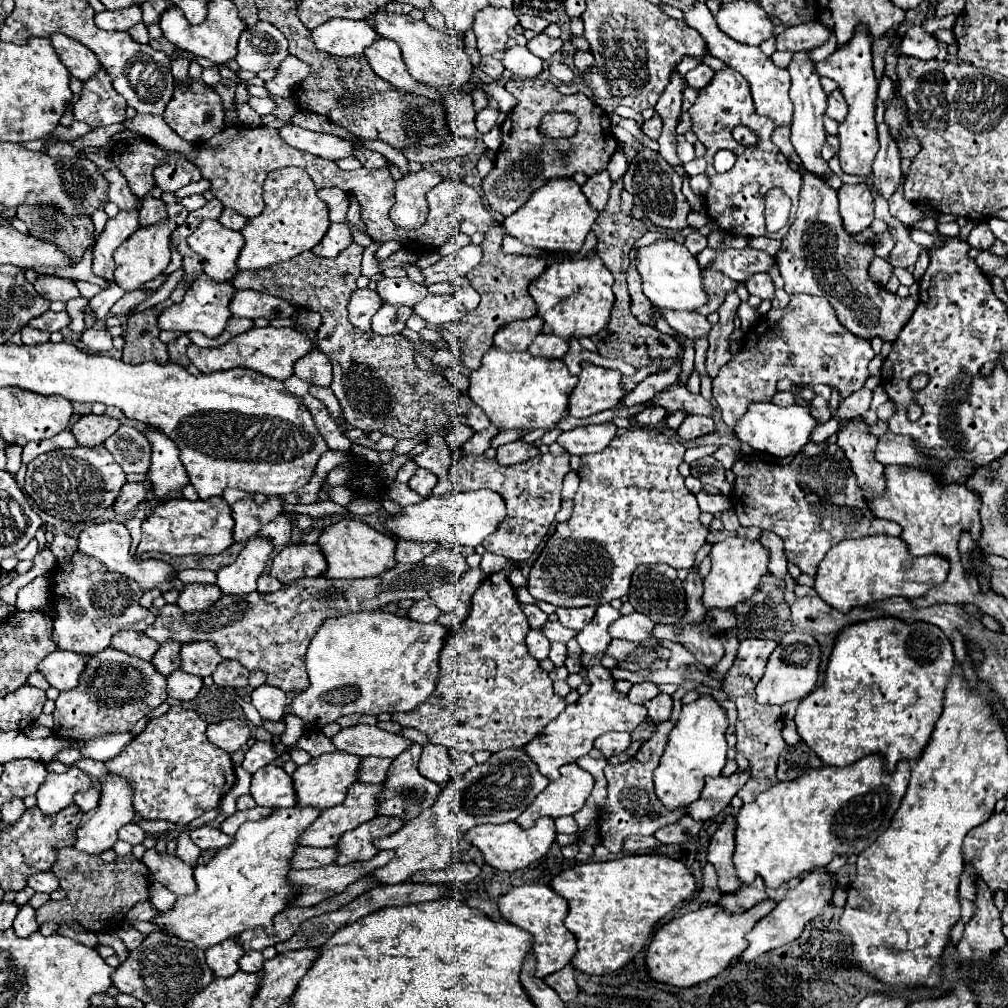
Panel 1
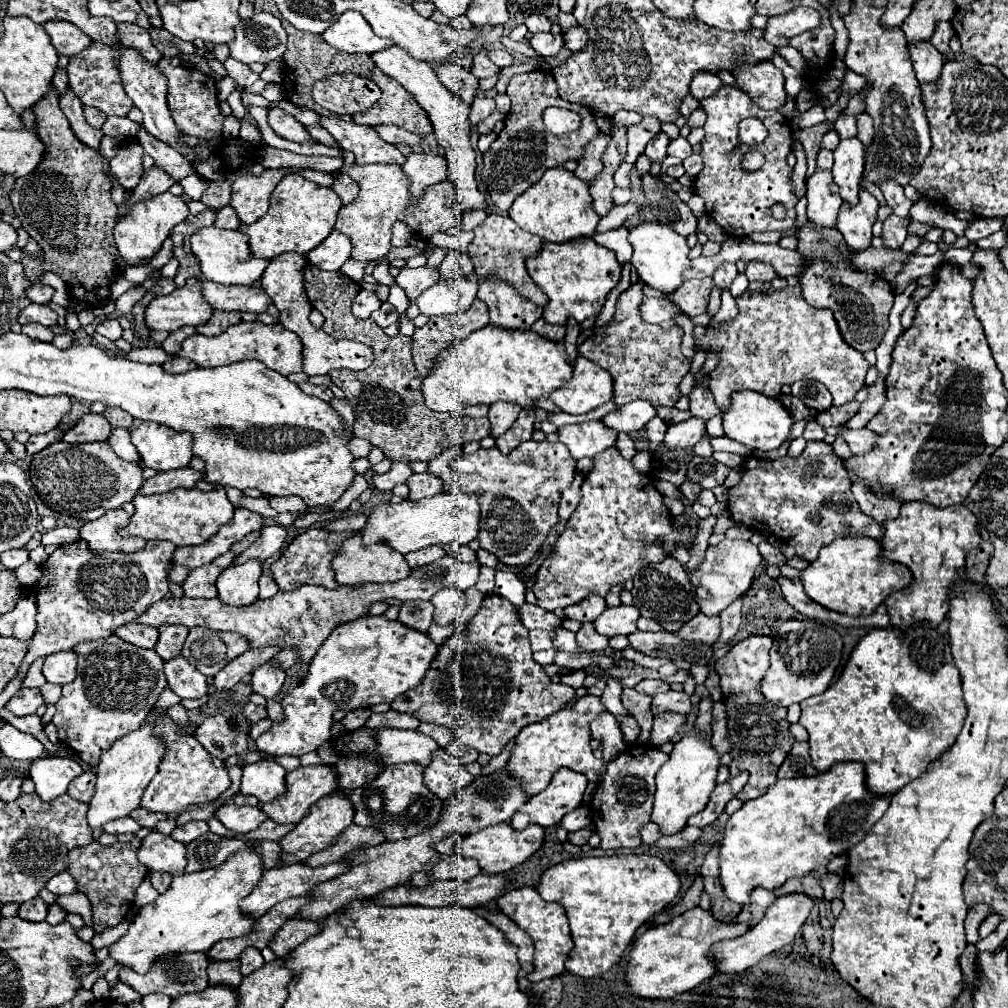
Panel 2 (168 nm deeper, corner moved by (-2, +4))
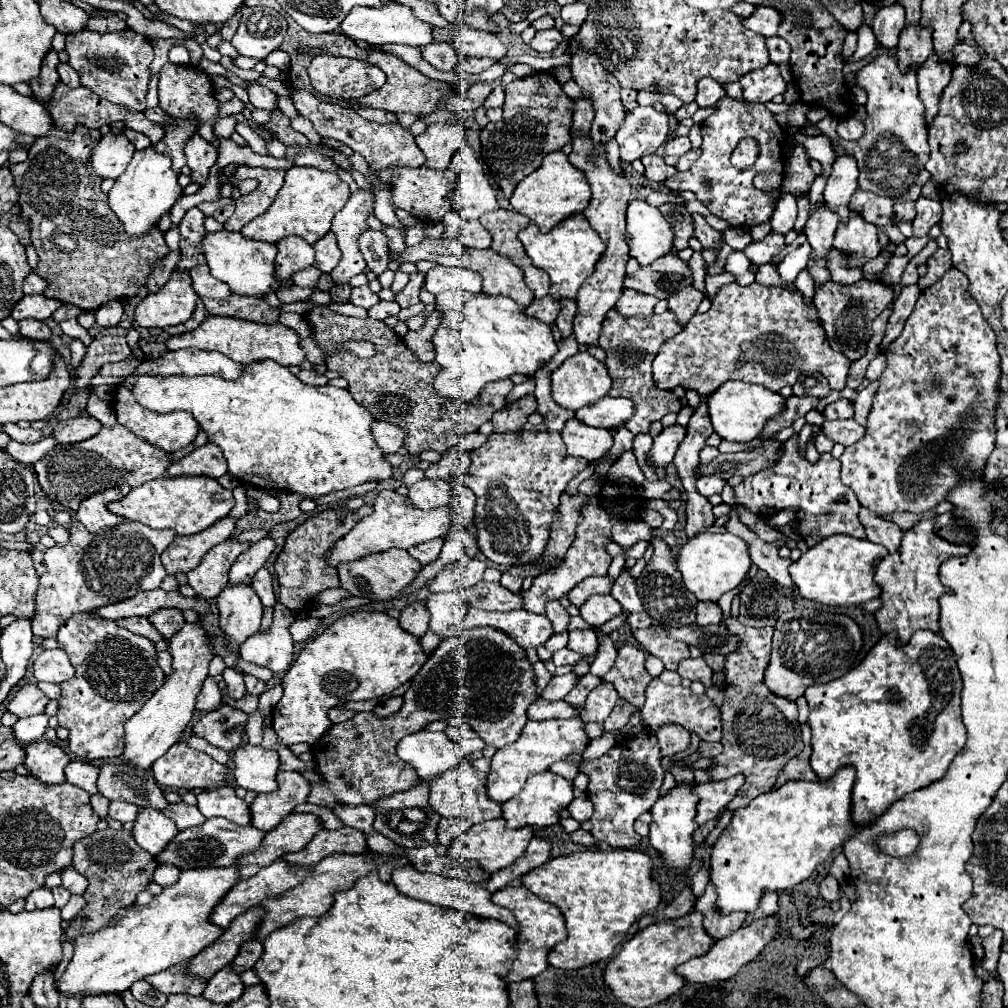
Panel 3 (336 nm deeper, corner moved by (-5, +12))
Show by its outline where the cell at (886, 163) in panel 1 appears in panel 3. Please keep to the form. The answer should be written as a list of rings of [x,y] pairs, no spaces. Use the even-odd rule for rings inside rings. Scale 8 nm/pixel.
[[[900,202],[894,204],[894,212],[896,212],[896,222],[912,222],[914,220],[914,202]]]

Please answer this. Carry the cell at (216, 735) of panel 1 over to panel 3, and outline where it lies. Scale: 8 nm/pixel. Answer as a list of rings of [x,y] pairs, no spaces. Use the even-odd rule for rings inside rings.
[[[222,706],[216,712],[204,714],[192,726],[192,732],[196,736],[208,740],[212,746],[218,746],[218,748],[230,752],[242,744],[246,718],[248,718],[246,712],[236,710],[232,706]]]

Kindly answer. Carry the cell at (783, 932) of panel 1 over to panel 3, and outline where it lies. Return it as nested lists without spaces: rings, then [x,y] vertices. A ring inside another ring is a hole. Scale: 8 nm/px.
[[[770,916],[770,918],[762,918],[762,920],[754,920],[752,924],[748,926],[742,926],[738,928],[736,932],[732,932],[730,936],[714,942],[714,946],[708,950],[708,954],[704,956],[698,956],[698,958],[692,958],[688,960],[686,964],[678,966],[676,968],[676,974],[682,976],[688,984],[708,984],[708,982],[716,982],[716,980],[728,980],[732,976],[736,976],[736,972],[752,962],[762,950],[764,946],[776,936],[776,930],[778,930],[778,922],[780,918],[778,916]]]

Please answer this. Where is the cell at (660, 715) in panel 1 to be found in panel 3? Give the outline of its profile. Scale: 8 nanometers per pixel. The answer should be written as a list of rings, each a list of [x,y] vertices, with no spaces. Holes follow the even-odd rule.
[[[668,724],[660,728],[658,742],[660,742],[662,756],[674,756],[678,752],[684,752],[690,746],[690,732],[678,724]]]

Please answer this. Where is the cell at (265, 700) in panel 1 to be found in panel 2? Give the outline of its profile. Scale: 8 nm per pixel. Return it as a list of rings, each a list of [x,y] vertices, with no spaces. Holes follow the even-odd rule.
[[[269,662],[263,664],[261,668],[257,668],[251,676],[253,692],[261,694],[265,700],[275,700],[277,694],[281,692],[283,682],[285,682],[285,672],[271,666]]]

